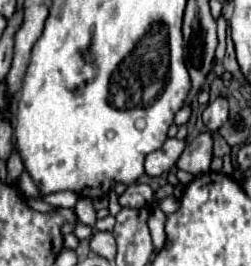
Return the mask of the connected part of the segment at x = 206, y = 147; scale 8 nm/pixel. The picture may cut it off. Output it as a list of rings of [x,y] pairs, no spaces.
[[[202,132],[184,148],[176,166],[194,176],[200,176],[210,170],[210,160],[212,160],[212,134]]]

